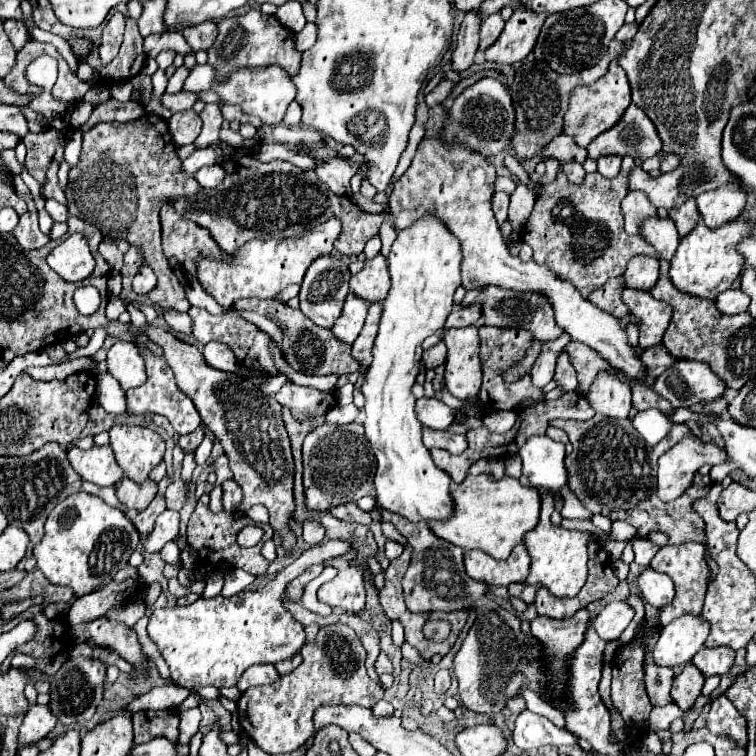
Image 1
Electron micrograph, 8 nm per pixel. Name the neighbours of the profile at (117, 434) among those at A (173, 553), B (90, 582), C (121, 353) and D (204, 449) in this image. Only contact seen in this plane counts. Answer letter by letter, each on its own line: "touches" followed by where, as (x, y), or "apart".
A: apart
B: apart
C: apart
D: apart

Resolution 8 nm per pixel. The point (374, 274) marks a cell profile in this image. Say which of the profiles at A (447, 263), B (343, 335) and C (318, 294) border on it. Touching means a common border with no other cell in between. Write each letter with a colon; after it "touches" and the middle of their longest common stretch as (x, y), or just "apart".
A: touches (390, 279)
B: touches (359, 297)
C: touches (348, 283)

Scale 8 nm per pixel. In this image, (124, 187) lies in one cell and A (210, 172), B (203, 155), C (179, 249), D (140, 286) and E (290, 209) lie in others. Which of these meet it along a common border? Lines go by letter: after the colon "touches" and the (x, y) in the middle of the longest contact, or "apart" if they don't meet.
A: touches (196, 181)
B: touches (185, 170)
C: touches (161, 232)
D: touches (153, 273)
E: touches (181, 196)

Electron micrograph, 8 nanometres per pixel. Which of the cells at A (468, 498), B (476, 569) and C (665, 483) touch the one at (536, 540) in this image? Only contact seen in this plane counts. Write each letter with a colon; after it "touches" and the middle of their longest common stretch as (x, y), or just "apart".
A: touches (538, 517)
B: touches (530, 560)
C: apart

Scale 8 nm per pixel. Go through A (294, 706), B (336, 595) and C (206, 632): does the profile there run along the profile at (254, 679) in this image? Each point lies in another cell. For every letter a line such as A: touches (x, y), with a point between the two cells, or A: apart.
A: touches (263, 684)
B: apart
C: touches (252, 665)

